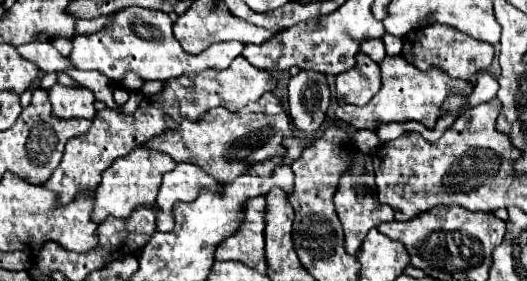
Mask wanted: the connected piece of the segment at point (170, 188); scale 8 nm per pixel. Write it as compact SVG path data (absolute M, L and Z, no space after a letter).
M178 163L170 173L164 175L160 193L158 193L158 231L170 231L172 229L172 205L176 201L194 201L198 197L198 191L204 187L220 187L220 183L202 171L202 167L196 167L194 163Z

